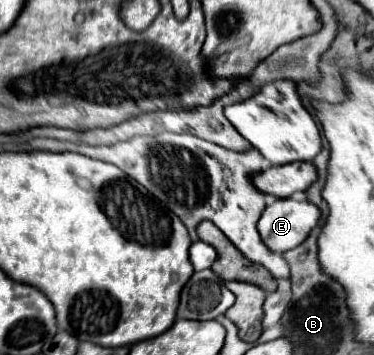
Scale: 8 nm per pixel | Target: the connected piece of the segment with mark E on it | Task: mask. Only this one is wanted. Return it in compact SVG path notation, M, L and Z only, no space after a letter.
M279 198L263 210L257 230L271 252L283 254L307 238L319 214L319 208L305 198Z

